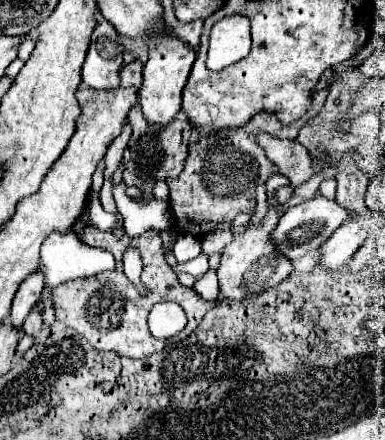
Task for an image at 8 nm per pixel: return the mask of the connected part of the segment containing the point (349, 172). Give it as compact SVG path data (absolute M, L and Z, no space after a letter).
M348 151L342 155L342 159L336 163L338 175L338 189L336 189L336 201L342 207L348 207L352 211L352 215L362 215L368 211L368 207L364 205L364 195L366 195L366 187L368 187L368 173L362 171L356 161L354 161L354 151Z

